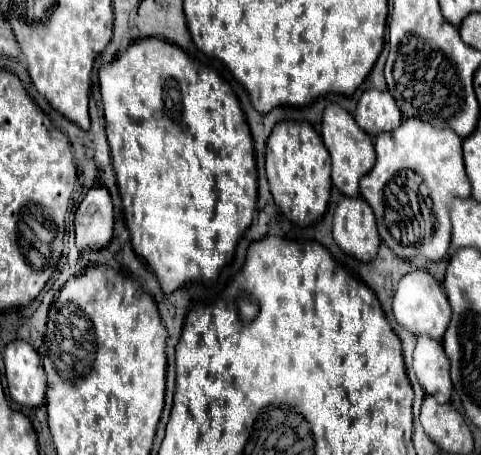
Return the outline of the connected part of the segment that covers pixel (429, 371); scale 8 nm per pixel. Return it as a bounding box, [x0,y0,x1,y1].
[413,335,453,403]

